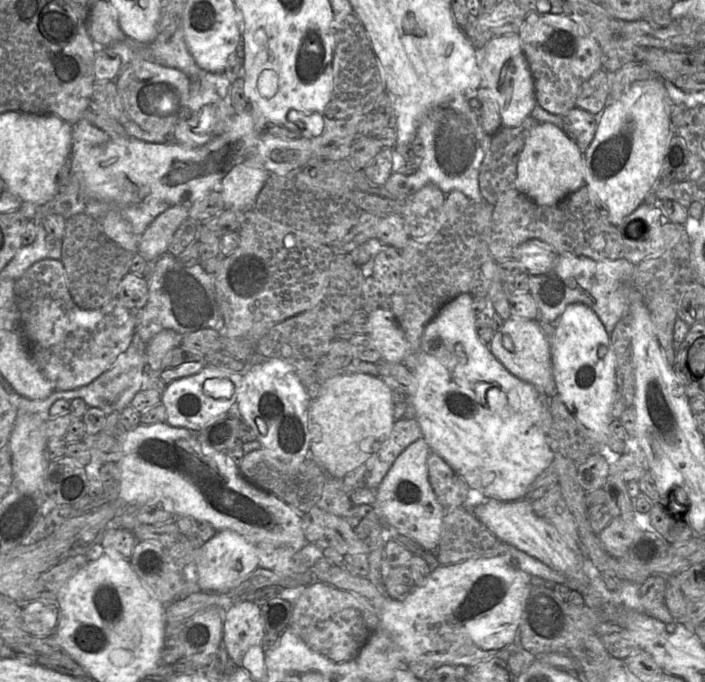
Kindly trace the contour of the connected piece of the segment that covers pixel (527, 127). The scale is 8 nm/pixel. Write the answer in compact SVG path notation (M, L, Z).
M529 116L520 125L515 127L501 127L498 132L492 135L491 144L481 163L478 178L479 189L486 202L494 205L503 192L514 187L520 153L530 131L537 124L538 121Z

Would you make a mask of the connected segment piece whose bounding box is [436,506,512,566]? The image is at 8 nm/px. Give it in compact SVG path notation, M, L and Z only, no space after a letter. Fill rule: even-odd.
M467 507L445 509L440 542L436 549L437 561L442 565L482 557L510 554L510 546L497 538Z

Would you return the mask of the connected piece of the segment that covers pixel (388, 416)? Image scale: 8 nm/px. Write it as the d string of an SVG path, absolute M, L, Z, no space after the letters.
M344 373L336 375L322 383L319 395L310 406L310 456L331 476L342 478L348 472L362 465L388 438L394 424L394 411L391 389L379 378L360 373Z

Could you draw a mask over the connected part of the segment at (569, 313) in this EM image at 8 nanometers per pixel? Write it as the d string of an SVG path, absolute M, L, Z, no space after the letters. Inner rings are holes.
M570 304L555 323L551 343L555 393L602 447L624 454L624 442L610 433L611 407L616 393L616 355L599 317L585 304Z

